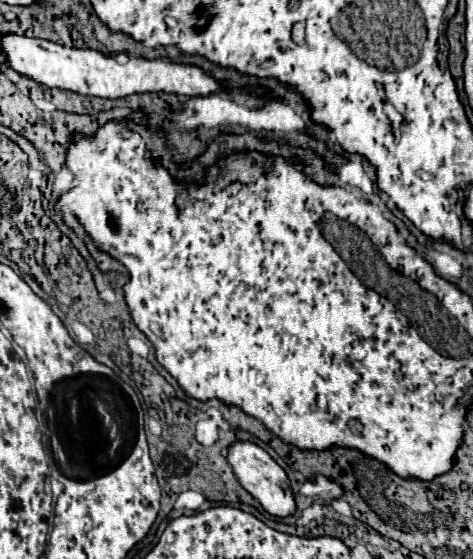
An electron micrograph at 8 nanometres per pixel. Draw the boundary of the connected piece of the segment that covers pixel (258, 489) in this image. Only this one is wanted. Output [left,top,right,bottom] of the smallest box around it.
[227,442,297,518]

